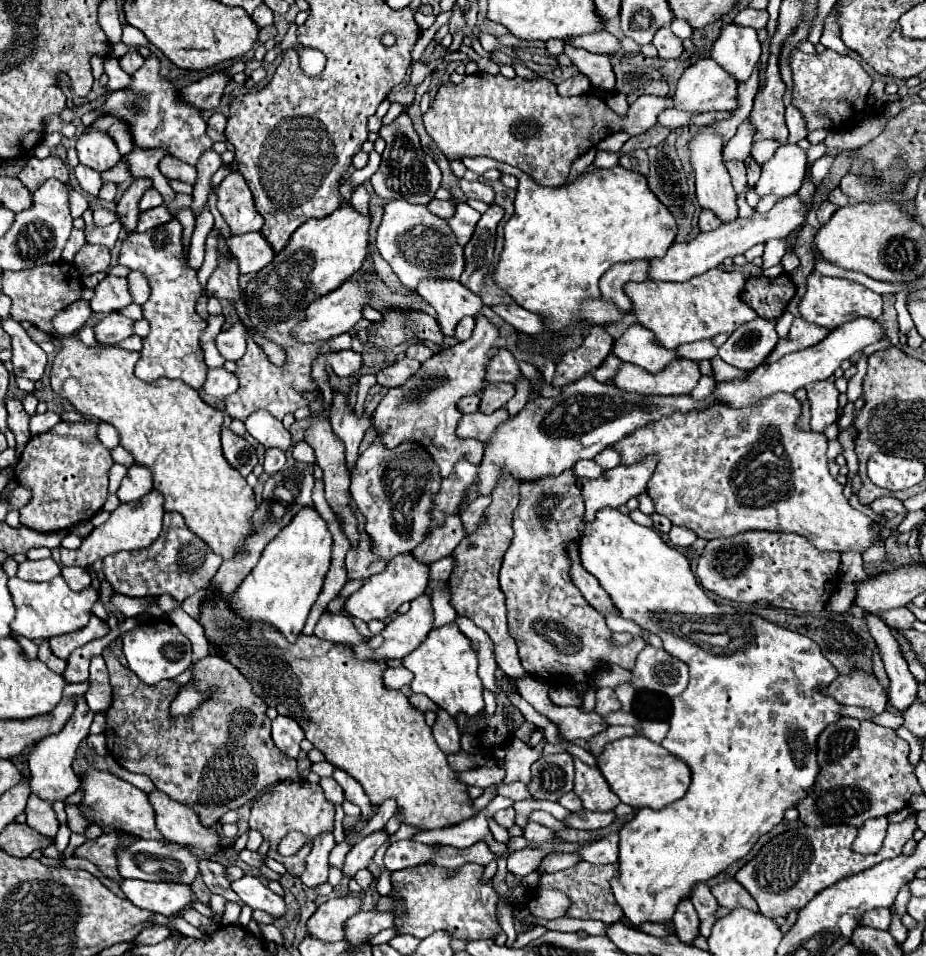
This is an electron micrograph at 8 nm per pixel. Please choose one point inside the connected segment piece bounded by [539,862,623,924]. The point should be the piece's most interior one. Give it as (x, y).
(587, 885)

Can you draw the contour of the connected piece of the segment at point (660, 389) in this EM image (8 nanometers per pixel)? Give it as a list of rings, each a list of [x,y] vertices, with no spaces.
[[[681,358],[667,364],[657,374],[643,372],[643,368],[635,368],[631,364],[623,364],[613,384],[627,392],[677,396],[677,394],[689,394],[697,386],[699,378],[701,378],[699,364],[693,360]]]

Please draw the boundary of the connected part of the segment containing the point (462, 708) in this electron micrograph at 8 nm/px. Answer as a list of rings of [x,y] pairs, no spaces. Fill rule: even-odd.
[[[455,622],[433,630],[417,650],[403,658],[403,666],[413,672],[411,690],[415,694],[429,696],[449,716],[457,718],[459,714],[465,714],[471,718],[483,712],[485,704],[483,686],[477,676],[477,654],[471,648],[469,638],[461,634]]]

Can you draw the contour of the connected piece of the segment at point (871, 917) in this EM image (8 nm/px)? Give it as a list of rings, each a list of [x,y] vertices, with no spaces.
[[[877,908],[865,913],[860,920],[860,926],[871,928],[879,928],[879,930],[887,930],[891,922],[891,913],[888,908]]]

